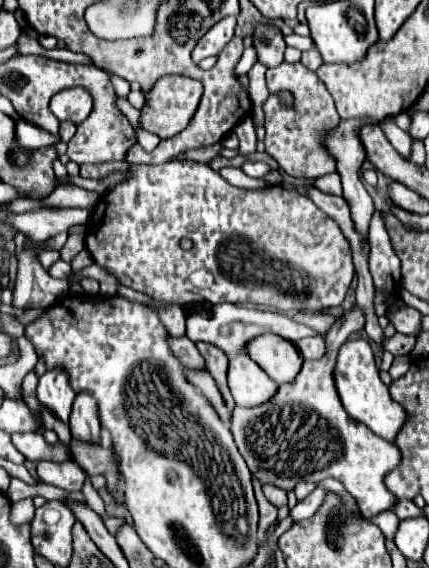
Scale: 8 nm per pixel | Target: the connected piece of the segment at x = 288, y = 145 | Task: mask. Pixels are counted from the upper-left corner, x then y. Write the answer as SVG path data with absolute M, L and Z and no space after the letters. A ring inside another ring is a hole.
M282 62L277 68L268 68L266 84L270 90L270 98L264 104L265 114L265 149L274 156L280 168L294 178L318 178L336 170L336 161L325 148L320 148L320 136L332 128L332 124L340 122L340 116L334 108L334 100L330 92L320 84L318 76L302 66L300 62L288 64ZM282 90L292 92L292 106L286 106L280 98Z

